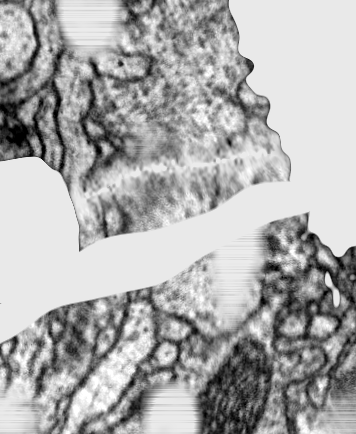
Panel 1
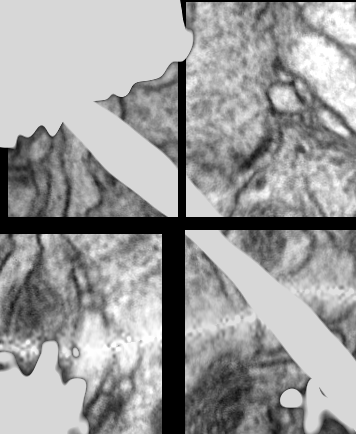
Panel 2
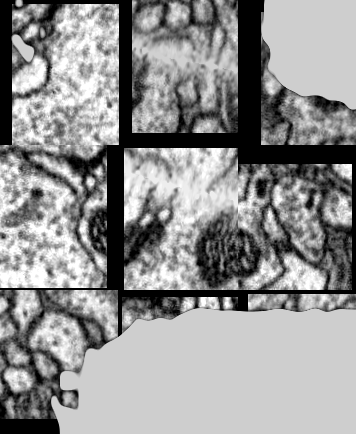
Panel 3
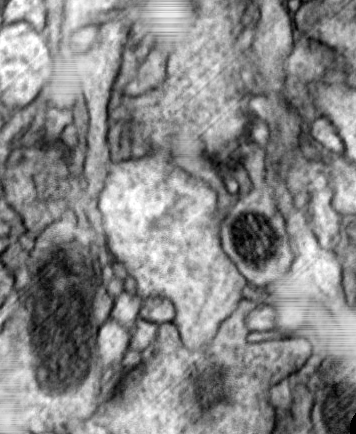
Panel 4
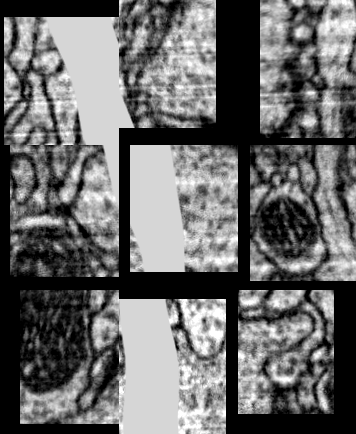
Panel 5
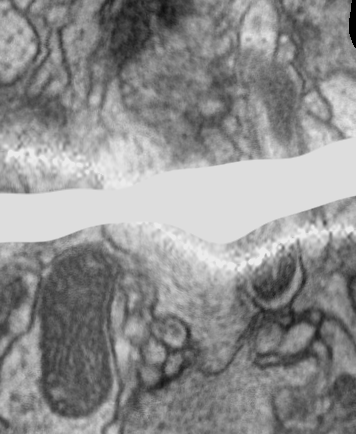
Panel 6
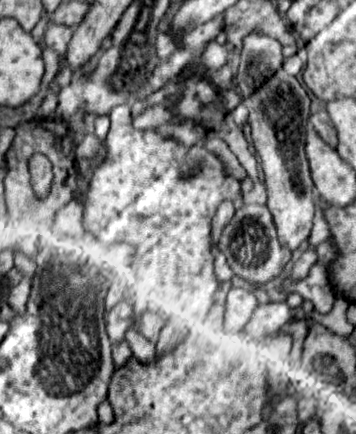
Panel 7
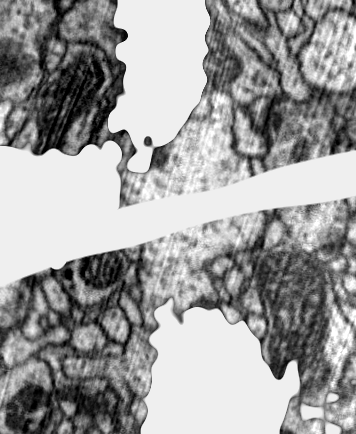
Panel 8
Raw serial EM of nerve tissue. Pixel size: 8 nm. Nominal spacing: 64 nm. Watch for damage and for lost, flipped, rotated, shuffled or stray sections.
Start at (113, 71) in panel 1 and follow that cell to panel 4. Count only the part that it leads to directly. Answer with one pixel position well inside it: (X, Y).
(149, 75)

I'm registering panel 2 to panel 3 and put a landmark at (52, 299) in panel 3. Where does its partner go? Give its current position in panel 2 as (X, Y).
(308, 24)

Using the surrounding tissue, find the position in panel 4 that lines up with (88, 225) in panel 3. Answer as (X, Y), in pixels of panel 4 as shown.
(230, 230)

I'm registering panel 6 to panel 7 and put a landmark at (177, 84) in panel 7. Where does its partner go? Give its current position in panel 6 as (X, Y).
(170, 67)

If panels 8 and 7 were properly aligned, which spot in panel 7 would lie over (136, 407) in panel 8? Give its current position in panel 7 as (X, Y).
(232, 398)

